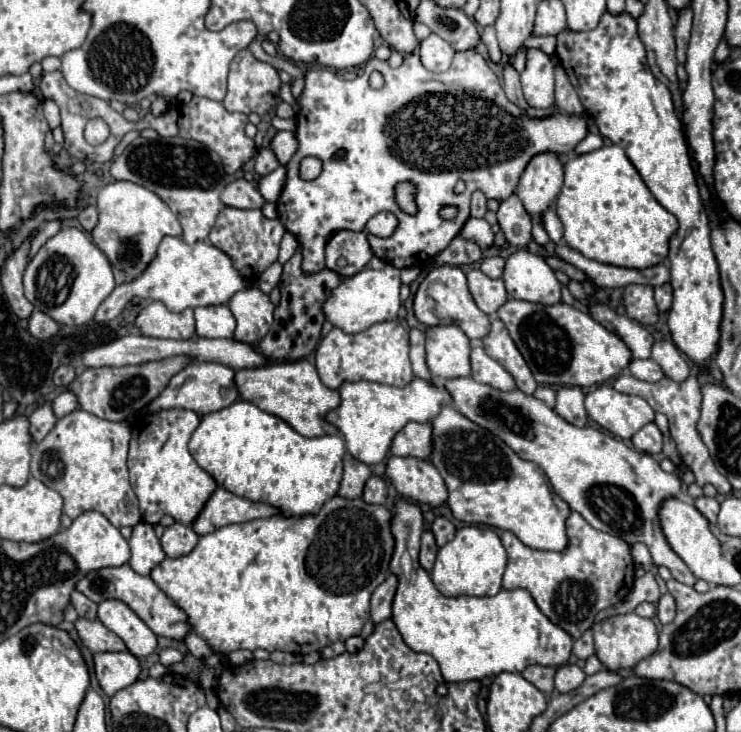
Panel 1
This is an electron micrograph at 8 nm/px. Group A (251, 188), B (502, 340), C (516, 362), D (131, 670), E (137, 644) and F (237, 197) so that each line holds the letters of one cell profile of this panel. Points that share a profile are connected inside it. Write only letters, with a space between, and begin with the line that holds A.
A F
B C
D
E

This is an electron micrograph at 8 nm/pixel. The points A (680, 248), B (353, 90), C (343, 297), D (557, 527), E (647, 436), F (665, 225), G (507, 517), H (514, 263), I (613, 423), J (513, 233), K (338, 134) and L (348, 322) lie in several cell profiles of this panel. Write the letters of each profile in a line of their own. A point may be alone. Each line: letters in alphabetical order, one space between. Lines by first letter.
A
B K
C L
D G
E
F
H
I
J

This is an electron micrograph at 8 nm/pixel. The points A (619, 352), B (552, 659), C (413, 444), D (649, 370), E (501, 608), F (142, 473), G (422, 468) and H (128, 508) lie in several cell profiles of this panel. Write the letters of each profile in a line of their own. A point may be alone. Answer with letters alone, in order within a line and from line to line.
A
B E
C
D
F
G
H

